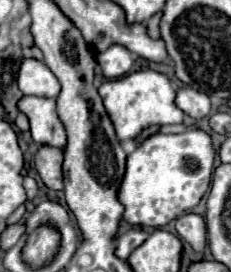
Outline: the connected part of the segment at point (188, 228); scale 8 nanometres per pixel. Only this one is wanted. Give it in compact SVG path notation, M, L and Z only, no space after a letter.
M184 214L174 224L178 236L186 240L196 252L204 252L206 246L206 222L198 214Z

